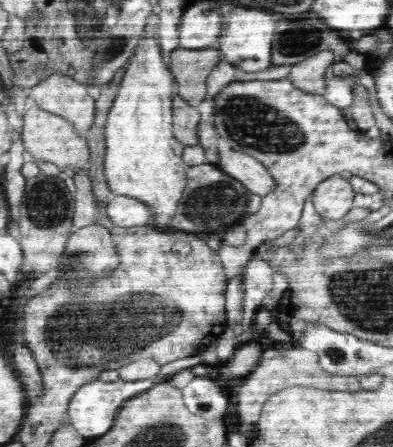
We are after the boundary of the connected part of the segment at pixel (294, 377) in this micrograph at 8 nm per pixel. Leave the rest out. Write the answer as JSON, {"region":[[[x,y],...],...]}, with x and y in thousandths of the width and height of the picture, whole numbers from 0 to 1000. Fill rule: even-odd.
{"region":[[[746,770],[735,779],[723,779],[720,794],[707,801],[664,803],[649,826],[626,841],[621,859],[606,868],[601,890],[590,890],[593,915],[603,917],[611,946],[621,957],[646,953],[667,926],[672,899],[702,881],[710,872],[746,864],[791,864],[832,875],[908,875],[916,872],[916,852],[906,852],[911,868],[901,868],[901,846],[865,843],[865,839],[840,839],[819,830],[819,819],[809,812],[809,790],[779,783],[774,776]],[[601,904],[601,908],[595,908]]]}

